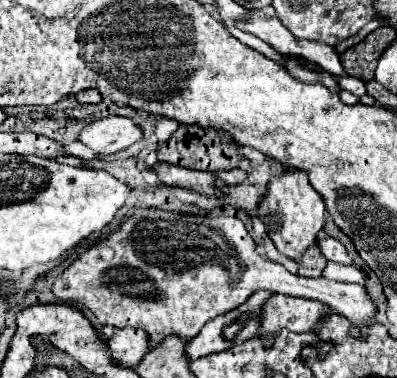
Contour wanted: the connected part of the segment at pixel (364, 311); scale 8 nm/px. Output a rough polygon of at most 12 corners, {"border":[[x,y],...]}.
{"border":[[138,208],[52,284],[104,326],[190,342],[256,290],[374,322],[244,224]]}

